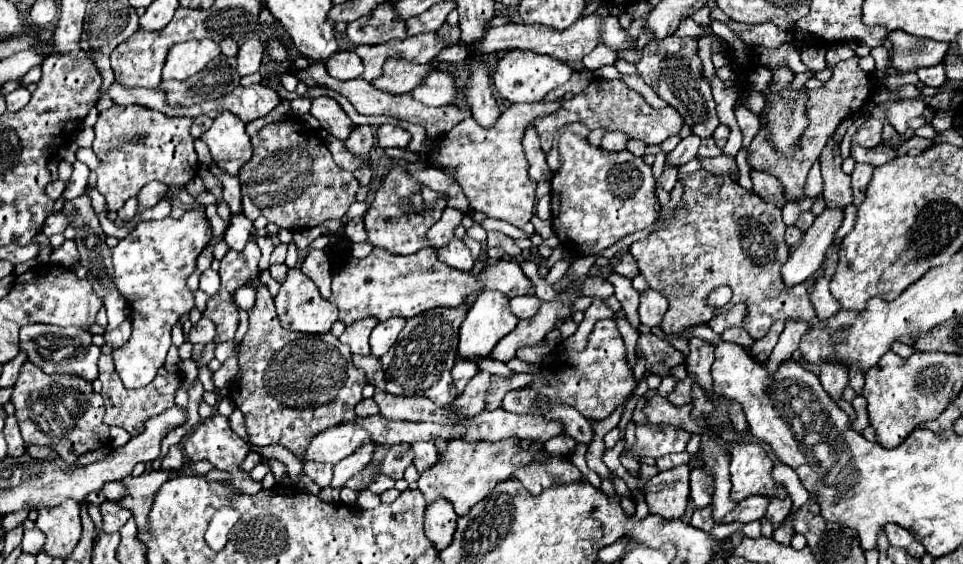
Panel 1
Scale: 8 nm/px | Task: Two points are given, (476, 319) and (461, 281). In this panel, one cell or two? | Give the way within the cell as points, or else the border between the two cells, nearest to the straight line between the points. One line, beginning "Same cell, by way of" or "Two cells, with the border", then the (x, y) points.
Two cells, with the border (474, 297), (484, 289), (491, 289), (505, 294), (505, 296), (508, 296), (510, 299)

